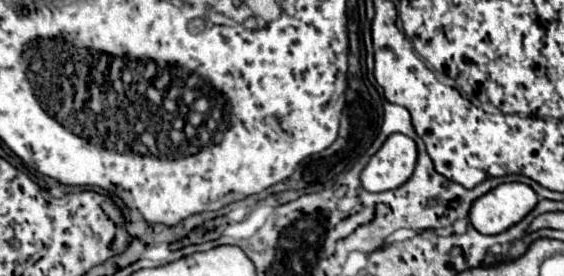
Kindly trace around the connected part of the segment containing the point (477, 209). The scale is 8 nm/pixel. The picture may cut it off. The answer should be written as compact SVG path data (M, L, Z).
M512 181L500 183L478 197L468 213L472 227L484 235L496 235L522 221L538 203L532 187Z

